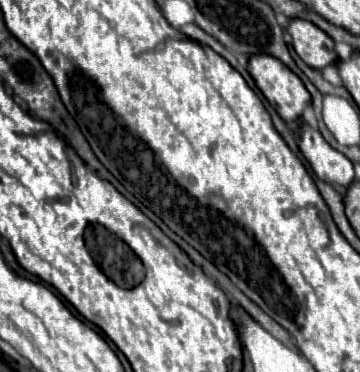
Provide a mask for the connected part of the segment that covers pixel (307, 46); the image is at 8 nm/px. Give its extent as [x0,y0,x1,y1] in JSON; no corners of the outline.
[284,17,338,69]

